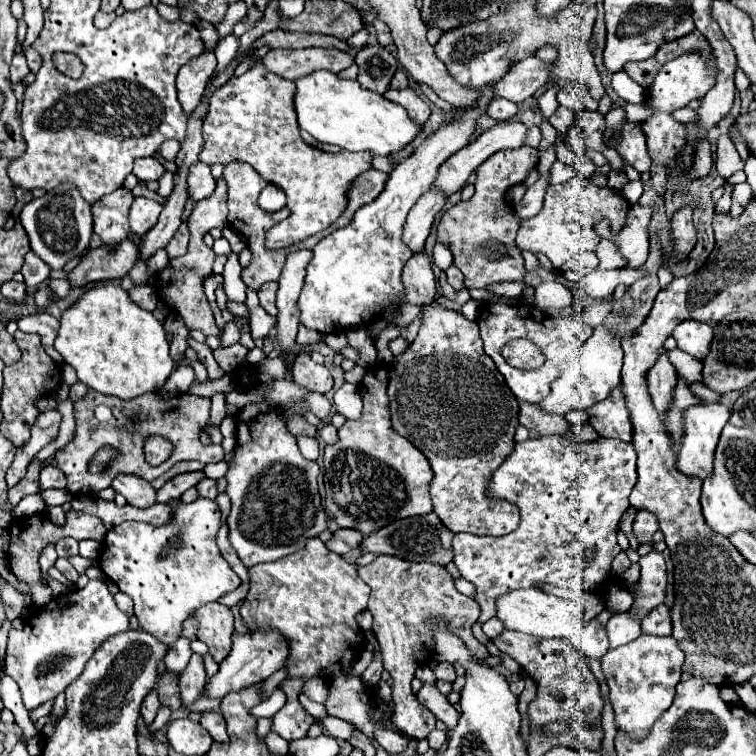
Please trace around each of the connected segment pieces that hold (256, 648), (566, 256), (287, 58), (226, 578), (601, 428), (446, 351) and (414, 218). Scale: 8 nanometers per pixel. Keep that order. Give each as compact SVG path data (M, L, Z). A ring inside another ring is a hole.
M269 630L269 632L247 632L243 636L235 636L231 654L219 664L219 672L213 678L207 678L205 696L221 698L221 696L225 696L229 692L243 690L243 686L251 686L251 684L263 682L267 676L271 676L273 672L277 672L283 666L287 654L289 654L287 642L275 630Z
M571 178L569 182L549 186L545 194L545 204L541 212L525 222L521 222L521 228L517 232L517 246L521 250L529 250L535 254L545 254L553 266L561 272L577 270L577 256L585 250L595 250L599 264L597 270L615 270L623 268L625 260L615 248L615 244L607 238L601 238L593 232L593 224L601 218L609 218L611 232L617 234L625 226L625 214L629 210L629 202L623 198L621 192L611 188L597 188L587 178Z
M275 48L263 58L263 62L271 72L275 72L287 80L297 80L315 70L341 72L343 68L351 66L355 62L355 58L341 50Z
M197 498L195 502L171 500L171 520L163 526L153 526L147 522L123 522L107 532L103 540L103 552L99 556L103 572L135 602L135 616L139 618L141 630L153 634L163 644L173 646L179 638L181 624L195 612L199 606L219 600L225 594L233 592L241 580L231 570L229 562L223 558L217 546L217 532L221 528L221 510L215 500Z
M619 388L613 390L611 396L605 398L603 402L597 402L595 406L591 406L587 414L589 414L591 426L597 430L599 436L631 442L631 436L633 436L631 422L625 408L625 398Z
M425 250L415 252L405 264L403 284L409 290L409 302L419 304L425 310L425 316L423 326L419 330L419 338L415 338L415 342L403 354L395 356L389 368L389 410L393 428L427 456L435 474L429 484L433 512L453 534L509 534L519 524L517 508L509 502L489 502L485 498L485 492L493 472L507 458L515 444L513 436L519 424L517 398L515 394L511 394L511 388L503 382L503 374L499 374L495 362L491 362L491 358L487 358L487 354L483 352L483 342L479 338L477 324L465 320L461 312L441 308L433 302L435 276L431 268L431 256Z
M431 188L411 208L405 230L403 230L403 242L411 248L411 252L423 248L423 244L431 232L433 220L443 210L445 204L447 204L447 194L443 194L443 190L439 190L439 188Z

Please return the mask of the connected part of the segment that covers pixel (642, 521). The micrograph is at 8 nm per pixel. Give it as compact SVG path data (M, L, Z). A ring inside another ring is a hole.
M639 510L633 520L633 534L635 534L637 542L639 544L653 544L653 534L657 530L659 530L657 518L647 510Z

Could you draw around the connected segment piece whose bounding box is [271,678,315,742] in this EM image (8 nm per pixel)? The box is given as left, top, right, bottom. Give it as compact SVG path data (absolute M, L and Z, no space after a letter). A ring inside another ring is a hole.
M300 678L291 679L289 682L283 682L283 690L287 694L287 702L285 706L271 718L271 730L277 732L281 738L285 740L297 740L297 738L305 738L309 726L315 722L313 716L309 716L305 712L305 708L299 704L297 694L301 692L303 680Z

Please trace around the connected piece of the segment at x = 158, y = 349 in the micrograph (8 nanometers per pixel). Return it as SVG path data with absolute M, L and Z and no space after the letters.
M115 284L87 290L61 314L55 350L65 358L65 364L75 368L83 384L123 400L161 390L173 372L173 358L161 322L135 304L127 290Z

